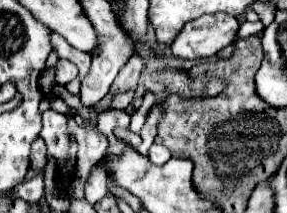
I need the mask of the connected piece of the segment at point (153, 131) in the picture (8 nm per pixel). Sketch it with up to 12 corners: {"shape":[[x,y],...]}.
{"shape":[[157,105],[145,119],[141,129],[141,155],[149,153],[157,135],[161,119],[161,105]]}

